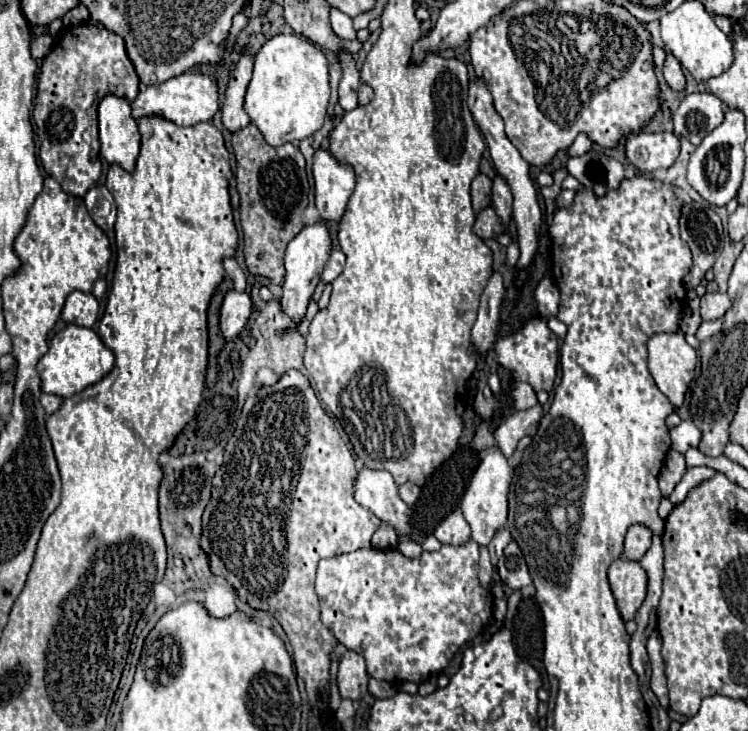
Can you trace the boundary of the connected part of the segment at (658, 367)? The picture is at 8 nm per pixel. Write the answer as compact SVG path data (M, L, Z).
M676 331L676 333L654 333L648 339L648 369L650 369L658 389L670 399L670 403L674 407L680 407L684 403L688 385L690 385L690 381L694 377L696 363L698 363L698 355L686 343L682 331Z

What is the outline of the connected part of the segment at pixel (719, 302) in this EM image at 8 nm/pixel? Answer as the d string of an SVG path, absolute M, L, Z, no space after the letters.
M706 293L700 303L700 315L704 321L720 319L730 307L730 299L726 293Z

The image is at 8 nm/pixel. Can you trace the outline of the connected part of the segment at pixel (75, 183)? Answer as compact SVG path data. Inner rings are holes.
M84 23L64 31L52 51L44 57L34 99L36 137L44 171L54 177L64 191L84 197L86 191L100 179L98 103L104 95L118 95L134 101L138 87L140 79L126 55L122 37L98 25ZM116 61L124 63L124 77L114 75L112 65Z

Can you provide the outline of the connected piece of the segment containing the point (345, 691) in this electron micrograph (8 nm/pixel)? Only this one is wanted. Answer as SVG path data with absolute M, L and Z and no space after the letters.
M346 651L340 661L336 681L342 699L360 699L368 691L368 673L362 655Z

